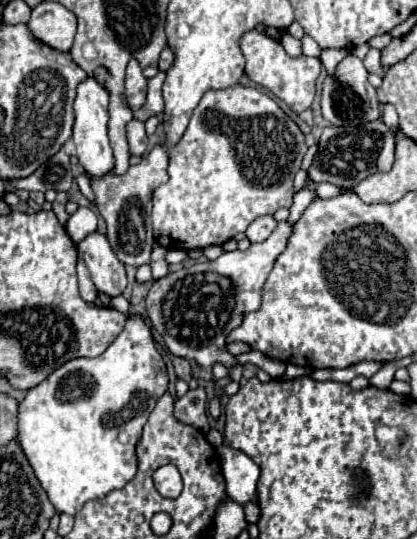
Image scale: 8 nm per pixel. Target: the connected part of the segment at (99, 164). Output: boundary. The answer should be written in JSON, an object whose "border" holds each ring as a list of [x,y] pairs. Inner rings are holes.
{"border":[[[89,77],[77,87],[73,141],[77,147],[77,159],[83,165],[85,175],[89,179],[97,179],[113,171],[113,149],[107,139],[107,119],[109,119],[107,103],[109,103],[109,93],[93,77]]]}

